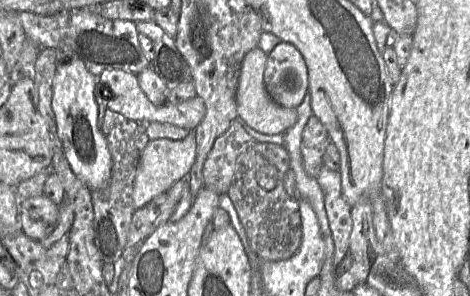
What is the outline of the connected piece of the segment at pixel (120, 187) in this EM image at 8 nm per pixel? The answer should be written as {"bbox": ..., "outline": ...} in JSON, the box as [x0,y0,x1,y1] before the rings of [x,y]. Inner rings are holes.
{"bbox":[91,108,191,264],"outline":[[[106,108],[101,131],[111,154],[112,169],[107,185],[91,191],[94,212],[94,241],[102,261],[114,264],[125,251],[129,227],[136,210],[133,189],[142,151],[152,140],[159,138],[182,140],[191,130],[169,123],[130,120],[122,114]]]}

